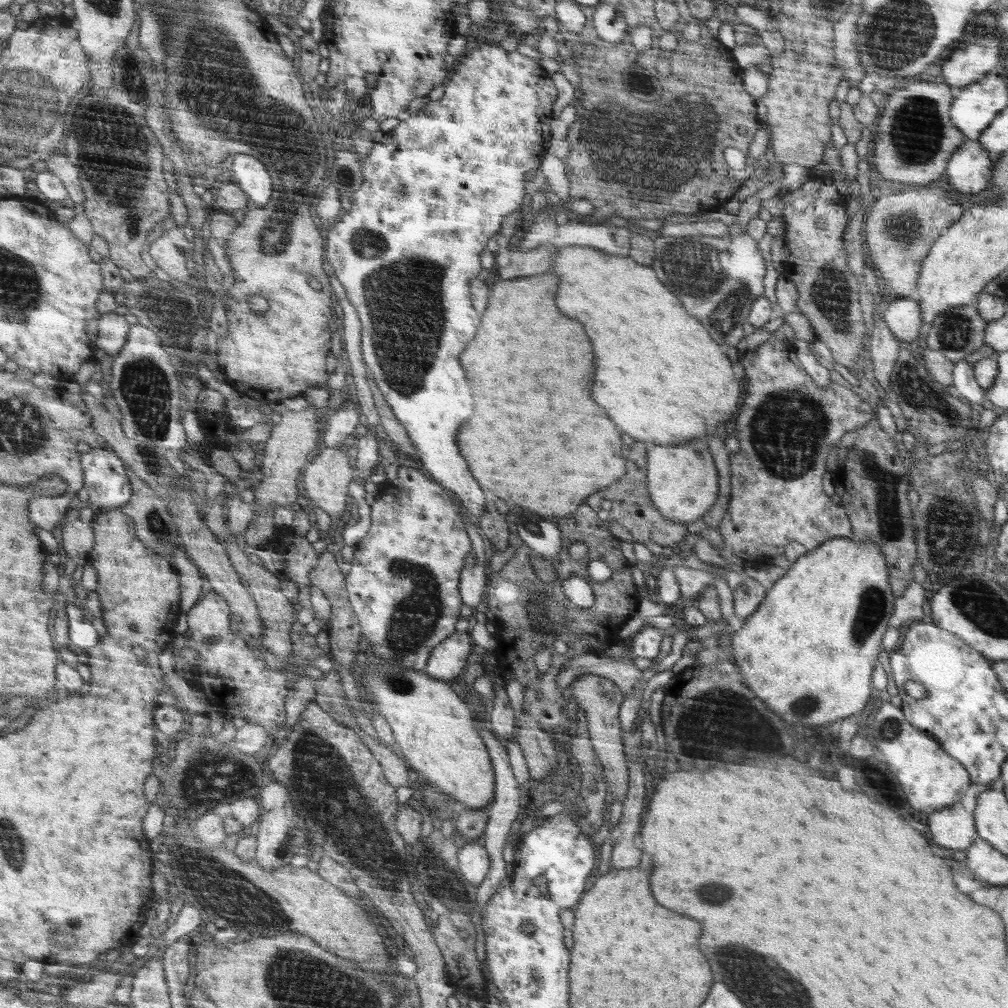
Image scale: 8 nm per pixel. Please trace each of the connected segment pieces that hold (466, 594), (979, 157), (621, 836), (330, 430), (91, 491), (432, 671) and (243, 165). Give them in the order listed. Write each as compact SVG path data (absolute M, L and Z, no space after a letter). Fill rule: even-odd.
M464 515L464 520L468 520L468 532L472 532L472 548L475 555L476 564L472 567L464 567L460 580L460 596L463 596L464 604L479 611L482 600L485 598L484 588L488 583L489 573L487 572L485 550L483 540L477 532L473 519Z
M965 138L959 150L951 156L945 174L948 174L948 184L952 183L956 192L961 192L969 199L972 193L986 188L994 171L994 159L986 147L979 143L979 139Z
M642 761L627 763L629 768L629 787L623 800L621 818L610 830L607 841L612 845L611 868L629 869L638 866L640 862L640 848L638 848L638 828L644 810L644 775Z
M349 401L342 405L341 409L331 411L323 428L328 436L329 445L343 446L344 440L353 435L359 418L360 410Z
M93 448L83 454L86 487L90 501L103 510L121 509L131 502L135 494L122 458L111 450Z
M456 631L434 648L424 672L438 680L456 678L466 666L468 654L473 652L473 646L469 631Z
M236 156L236 164L233 164L233 174L231 178L239 183L240 188L250 196L249 200L256 202L258 206L264 206L266 202L270 202L272 196L272 181L268 170L264 168L262 162L258 162L252 156Z

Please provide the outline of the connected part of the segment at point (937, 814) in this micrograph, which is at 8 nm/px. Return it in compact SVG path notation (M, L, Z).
M962 803L932 812L930 830L936 844L964 851L978 837L973 814L967 812Z

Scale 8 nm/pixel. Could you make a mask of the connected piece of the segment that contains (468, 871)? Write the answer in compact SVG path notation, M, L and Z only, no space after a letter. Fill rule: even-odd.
M465 842L457 852L460 872L468 882L479 885L491 870L490 853L485 846Z

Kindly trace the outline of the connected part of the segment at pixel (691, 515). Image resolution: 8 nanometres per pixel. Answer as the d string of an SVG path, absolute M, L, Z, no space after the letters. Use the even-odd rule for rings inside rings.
M692 439L686 444L649 445L647 489L655 508L668 520L684 524L701 520L718 496L718 472L706 442Z

